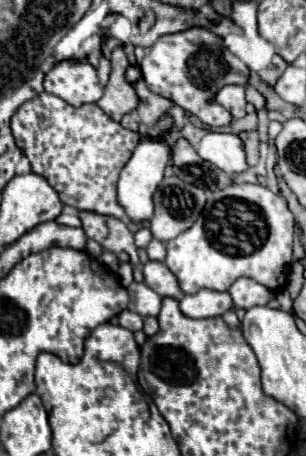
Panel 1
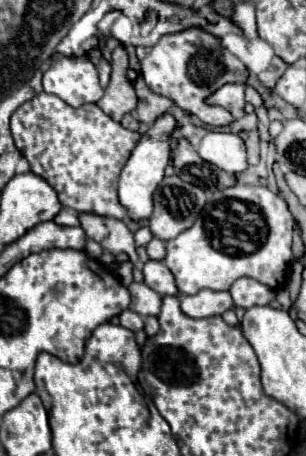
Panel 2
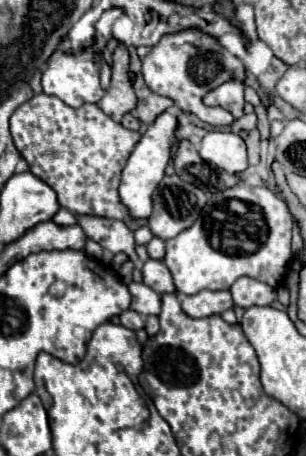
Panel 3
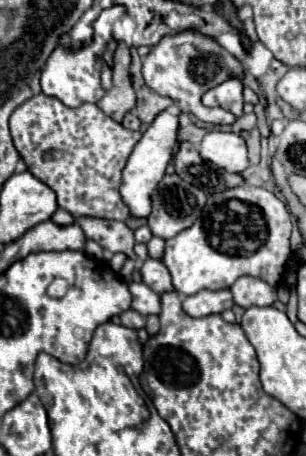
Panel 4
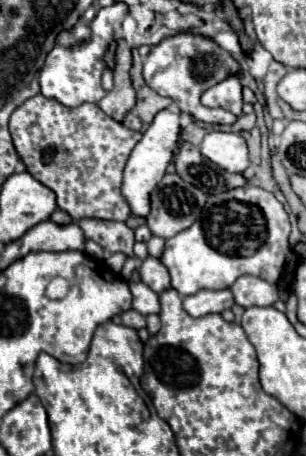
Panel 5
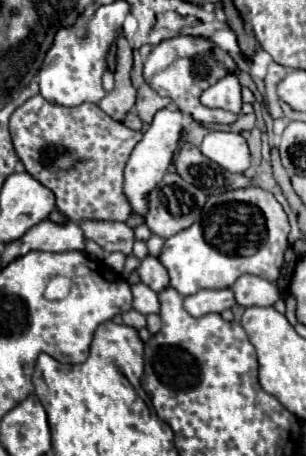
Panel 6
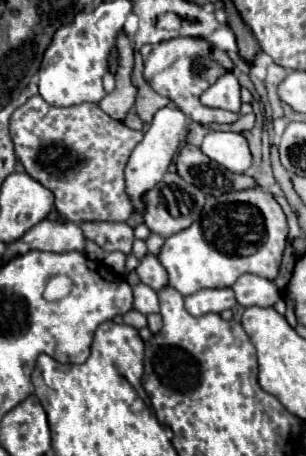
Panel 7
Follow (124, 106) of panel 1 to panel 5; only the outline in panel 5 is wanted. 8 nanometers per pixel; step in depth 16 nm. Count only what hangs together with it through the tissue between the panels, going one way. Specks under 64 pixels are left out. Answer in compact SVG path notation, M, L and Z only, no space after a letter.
M118 40L116 50L116 66L114 66L114 88L106 92L106 96L98 102L98 106L116 122L122 122L122 118L134 108L136 104L136 92L130 82L130 66L132 66L132 54L130 46L124 40Z

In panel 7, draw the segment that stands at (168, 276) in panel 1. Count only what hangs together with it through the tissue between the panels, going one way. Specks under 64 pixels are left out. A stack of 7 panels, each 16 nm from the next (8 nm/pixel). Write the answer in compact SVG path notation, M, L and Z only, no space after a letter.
M146 254L142 260L140 260L140 266L136 268L140 280L144 284L148 284L152 290L162 290L168 286L168 274L166 274L166 268L160 264L160 260L152 254Z

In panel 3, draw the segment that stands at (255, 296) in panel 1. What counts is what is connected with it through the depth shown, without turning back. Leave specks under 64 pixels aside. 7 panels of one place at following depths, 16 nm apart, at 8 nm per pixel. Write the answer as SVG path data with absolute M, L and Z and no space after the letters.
M238 278L232 288L230 294L234 298L234 304L240 308L250 308L250 306L268 306L276 300L276 290L268 288L268 284L258 282L254 278Z

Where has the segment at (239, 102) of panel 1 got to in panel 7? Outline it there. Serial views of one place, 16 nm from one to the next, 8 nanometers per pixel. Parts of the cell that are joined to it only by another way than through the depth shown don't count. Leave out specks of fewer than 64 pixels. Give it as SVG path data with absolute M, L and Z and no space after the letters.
M226 72L212 88L202 94L202 104L210 108L224 108L230 112L240 112L240 84L232 72Z

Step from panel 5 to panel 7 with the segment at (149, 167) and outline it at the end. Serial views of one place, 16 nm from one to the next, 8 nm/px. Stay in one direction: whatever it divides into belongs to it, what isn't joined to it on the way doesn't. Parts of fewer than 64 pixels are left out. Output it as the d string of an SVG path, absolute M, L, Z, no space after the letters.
M166 106L160 112L156 112L156 116L154 116L148 132L144 134L142 142L132 150L130 160L126 164L126 170L124 170L124 176L126 176L126 194L128 194L128 198L130 198L130 202L132 202L136 212L140 212L140 214L146 212L144 196L166 174L166 170L168 170L168 166L170 166L180 142L186 138L186 132L188 130L184 126L184 114L178 108L174 108L174 106Z

